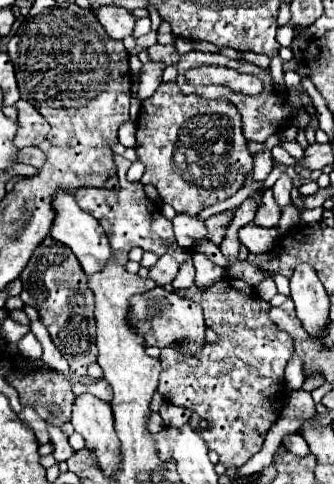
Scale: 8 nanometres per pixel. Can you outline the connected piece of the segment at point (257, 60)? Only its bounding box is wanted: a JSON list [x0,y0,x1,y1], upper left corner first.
[240,52,270,69]

